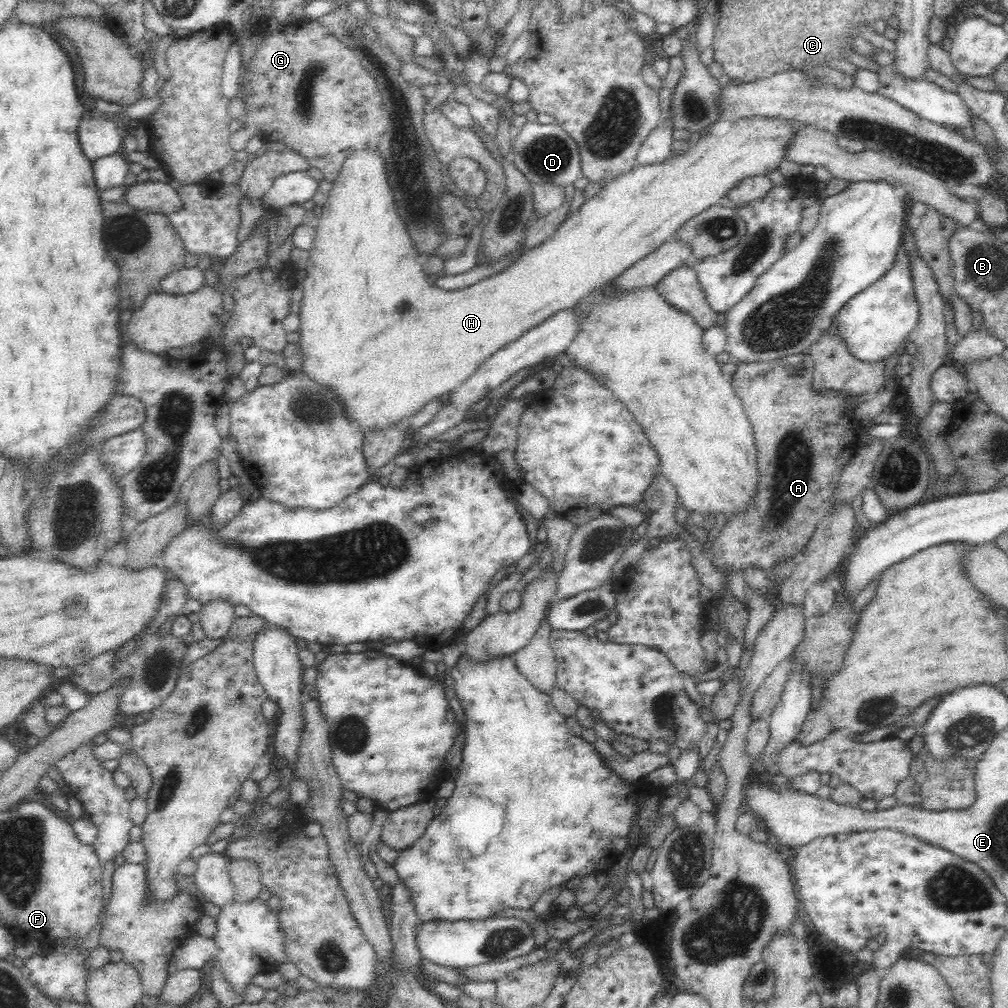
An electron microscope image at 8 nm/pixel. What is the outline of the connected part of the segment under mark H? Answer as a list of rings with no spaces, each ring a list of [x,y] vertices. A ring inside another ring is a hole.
[[[756,116],[756,118],[747,117],[744,119],[738,119],[736,122],[734,122],[734,125],[729,129],[729,131],[724,132],[722,136],[715,137],[710,132],[706,133],[705,135],[698,136],[694,138],[691,142],[690,148],[687,152],[684,152],[684,154],[680,156],[670,156],[668,157],[664,162],[661,162],[660,164],[653,164],[653,165],[646,165],[646,166],[640,166],[636,165],[630,172],[624,173],[623,175],[617,176],[615,179],[612,179],[611,181],[608,181],[608,184],[602,190],[597,193],[595,196],[590,197],[589,199],[586,199],[581,207],[575,211],[570,218],[566,219],[557,229],[556,232],[549,236],[542,244],[539,244],[538,246],[535,246],[534,249],[530,250],[530,252],[526,252],[524,256],[521,256],[520,258],[517,258],[510,266],[506,267],[505,269],[501,270],[498,273],[494,273],[493,275],[484,278],[482,280],[479,280],[475,284],[472,284],[470,286],[464,287],[463,289],[459,290],[453,290],[448,291],[441,289],[436,284],[433,283],[432,278],[428,278],[428,276],[424,275],[423,267],[424,264],[422,262],[422,259],[419,255],[419,253],[415,250],[415,247],[413,245],[412,240],[410,240],[410,235],[408,235],[408,231],[406,231],[406,227],[404,227],[404,222],[400,221],[400,216],[396,214],[396,207],[394,207],[394,199],[392,199],[392,195],[390,194],[390,187],[388,187],[388,180],[386,180],[386,173],[384,173],[384,163],[382,163],[382,157],[380,157],[379,151],[370,151],[370,149],[366,149],[363,151],[358,151],[355,153],[352,153],[341,166],[341,169],[339,170],[339,175],[337,176],[337,179],[332,183],[332,188],[329,192],[329,196],[327,197],[327,202],[322,207],[322,213],[319,215],[319,221],[318,225],[315,228],[316,234],[313,240],[313,245],[311,246],[309,252],[309,260],[306,265],[306,268],[302,271],[303,277],[301,277],[301,281],[299,282],[299,285],[301,286],[303,290],[303,297],[301,299],[301,308],[299,311],[299,317],[300,317],[300,326],[297,330],[299,334],[299,340],[298,340],[298,347],[300,347],[300,360],[302,361],[302,364],[300,364],[300,367],[297,369],[296,372],[304,373],[304,375],[308,375],[308,379],[312,379],[312,381],[318,383],[319,385],[328,386],[328,390],[332,391],[332,395],[334,397],[338,396],[340,398],[340,405],[344,407],[344,411],[346,411],[346,419],[350,421],[350,423],[356,423],[356,427],[362,431],[362,435],[365,436],[367,432],[372,431],[383,431],[384,429],[394,427],[395,424],[402,423],[404,419],[408,419],[411,416],[414,416],[417,412],[420,412],[428,402],[433,400],[443,400],[443,398],[448,396],[451,392],[454,392],[463,382],[466,382],[474,372],[476,372],[476,369],[485,361],[490,358],[495,352],[498,352],[501,348],[504,348],[508,343],[514,342],[514,340],[518,340],[520,336],[522,336],[527,330],[530,330],[531,328],[534,328],[535,326],[538,326],[539,324],[542,324],[544,320],[546,320],[549,316],[552,316],[553,314],[556,314],[559,310],[566,310],[572,306],[577,305],[580,301],[583,300],[584,297],[587,297],[591,292],[594,292],[596,289],[599,289],[602,285],[605,285],[606,283],[614,280],[619,274],[622,274],[625,270],[628,270],[631,266],[634,266],[636,262],[643,260],[648,256],[648,254],[652,254],[656,248],[659,248],[662,246],[661,244],[664,244],[666,241],[672,239],[672,236],[675,232],[675,230],[678,230],[680,228],[681,224],[684,224],[686,220],[690,220],[690,218],[696,216],[696,214],[700,214],[703,210],[706,210],[709,206],[712,206],[714,204],[717,204],[718,200],[722,198],[722,196],[727,196],[728,190],[734,186],[734,184],[738,184],[740,180],[743,178],[748,178],[748,176],[756,176],[756,175],[765,175],[770,172],[770,170],[774,170],[774,168],[777,168],[778,163],[782,162],[784,160],[784,148],[788,146],[788,142],[792,140],[792,136],[794,136],[794,132],[796,132],[796,124],[794,122],[786,122],[785,120],[781,120],[780,118],[764,118],[762,116]]]

